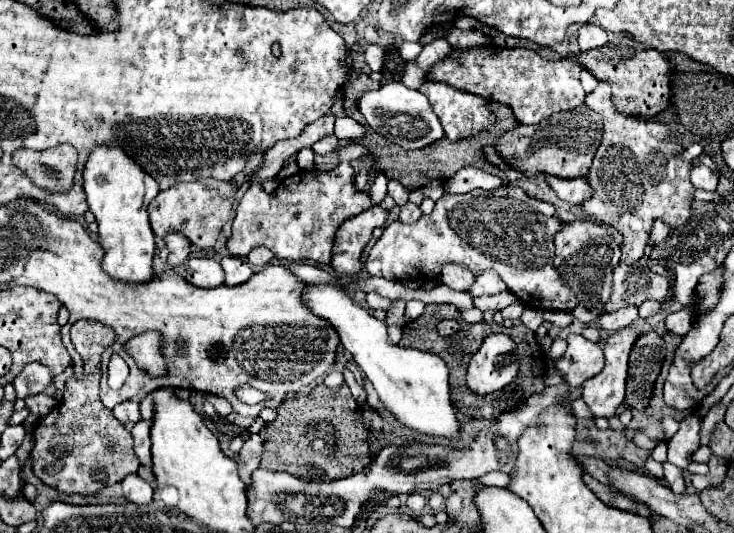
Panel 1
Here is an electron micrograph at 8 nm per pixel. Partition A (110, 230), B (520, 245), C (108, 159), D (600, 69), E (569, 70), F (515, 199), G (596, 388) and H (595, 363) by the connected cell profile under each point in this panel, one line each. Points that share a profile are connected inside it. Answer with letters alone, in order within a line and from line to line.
A C
B F
D
E
G
H

